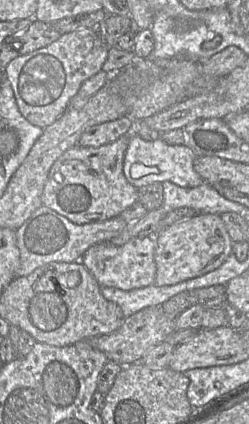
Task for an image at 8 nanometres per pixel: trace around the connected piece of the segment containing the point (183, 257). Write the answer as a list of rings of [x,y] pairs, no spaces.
[[[197,213],[154,235],[156,277],[154,285],[168,286],[202,276],[220,267],[233,252],[231,239],[218,214]]]

